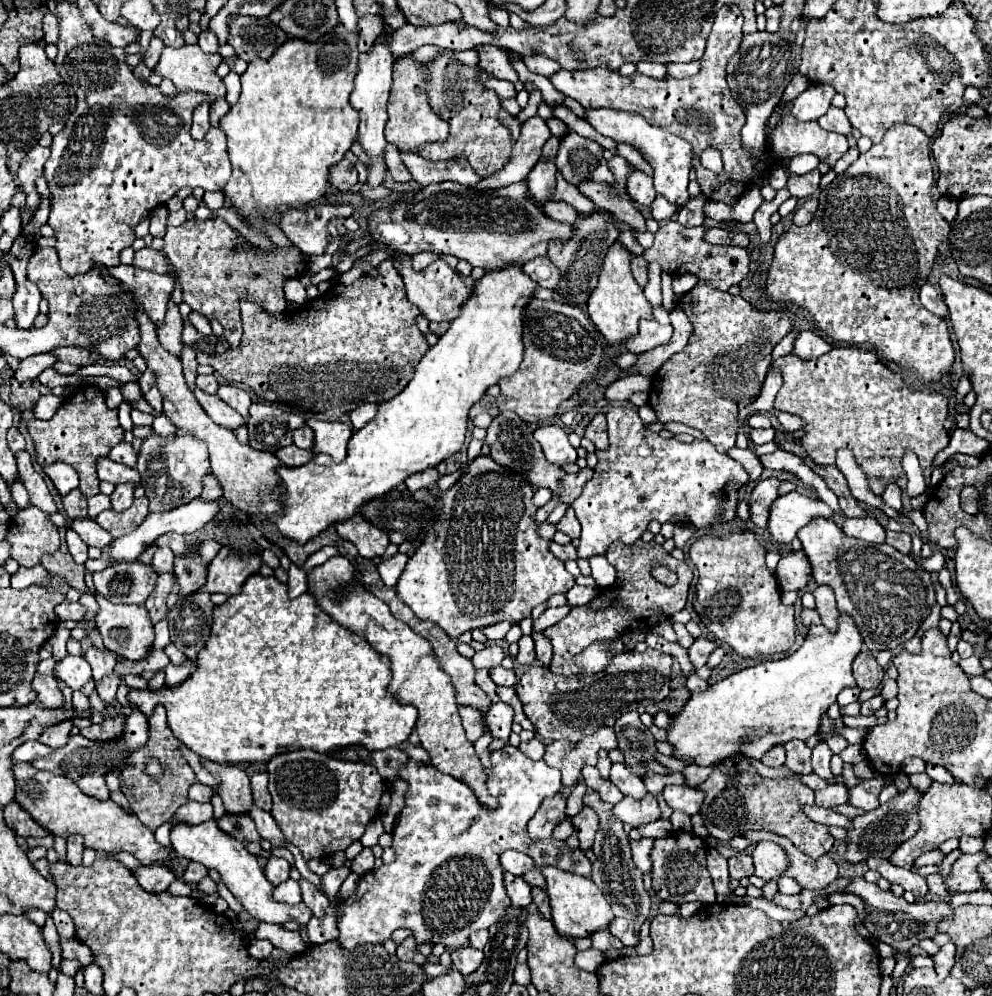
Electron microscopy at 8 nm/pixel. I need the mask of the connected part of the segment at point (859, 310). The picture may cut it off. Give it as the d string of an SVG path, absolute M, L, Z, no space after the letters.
M894 123L882 143L862 153L848 167L844 177L870 177L878 183L830 183L822 189L812 223L806 227L790 225L778 239L766 295L772 303L796 305L806 311L814 327L832 343L874 347L878 355L912 371L924 385L936 383L952 369L954 349L946 321L926 311L918 299L918 291L926 283L938 255L938 245L944 243L950 233L950 223L936 209L930 137L914 125Z

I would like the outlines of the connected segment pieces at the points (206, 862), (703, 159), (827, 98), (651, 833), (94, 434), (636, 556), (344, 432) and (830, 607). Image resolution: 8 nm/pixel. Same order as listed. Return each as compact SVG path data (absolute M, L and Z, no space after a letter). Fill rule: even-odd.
M212 819L206 823L194 825L194 827L184 825L184 823L174 825L172 833L170 833L170 841L172 841L172 849L176 851L178 857L186 857L186 859L202 863L208 869L216 869L220 873L224 885L232 891L232 895L244 905L248 915L252 915L254 919L266 921L266 923L268 921L298 921L300 925L306 925L310 921L312 911L304 903L288 905L288 903L280 903L280 901L272 899L274 885L266 879L262 867L258 865L256 855L248 853L240 841L232 839L230 835L224 835Z
M713 147L706 149L700 157L700 162L706 169L710 169L714 171L714 173L722 173L722 158L717 149L714 149Z
M812 83L804 93L800 93L794 99L794 103L790 107L790 113L798 121L814 121L814 119L822 117L828 111L834 93L836 91L832 87L828 87L828 85Z
M656 819L656 821L640 827L640 833L642 833L642 837L658 839L658 837L664 837L664 835L672 833L672 823L668 819Z
M88 383L74 387L74 391L62 401L60 409L50 421L30 419L26 425L36 443L36 457L42 467L48 467L52 463L68 463L78 471L80 491L86 497L92 497L100 491L96 459L100 455L108 455L108 451L122 441L124 431L118 423L118 409L110 409L106 405L106 397L98 387Z
M638 539L632 545L612 543L610 549L606 551L606 559L616 567L618 575L624 577L626 581L622 585L614 585L608 591L598 593L598 597L594 601L590 601L588 605L574 607L562 621L544 629L544 635L552 641L552 647L554 647L552 663L548 669L556 675L570 677L570 675L578 673L576 671L578 667L574 665L572 657L576 653L580 653L584 647L588 647L592 641L604 641L604 639L610 641L610 639L620 637L626 631L650 631L658 623L670 619L672 613L682 611L686 605L688 589L692 583L692 569L686 565L686 561L674 559L656 541L646 543L646 541ZM656 563L666 565L672 573L678 575L676 585L668 587L652 577L652 569Z
M308 421L314 429L314 451L330 455L336 463L346 459L346 447L352 437L350 425L342 421Z
M818 585L814 591L816 597L816 609L822 617L822 623L832 631L838 625L838 609L834 601L834 591L828 585Z

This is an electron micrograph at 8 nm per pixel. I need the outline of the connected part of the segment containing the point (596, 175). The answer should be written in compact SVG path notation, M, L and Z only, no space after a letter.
M572 131L560 139L556 167L570 185L580 185L582 179L608 185L616 183L608 161L602 157L602 147Z

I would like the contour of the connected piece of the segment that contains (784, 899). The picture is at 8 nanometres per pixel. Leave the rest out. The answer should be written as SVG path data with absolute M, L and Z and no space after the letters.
M776 893L776 895L774 895L774 901L776 901L780 907L786 907L786 909L790 909L790 911L800 911L800 907L802 907L800 893L796 893L796 895Z

